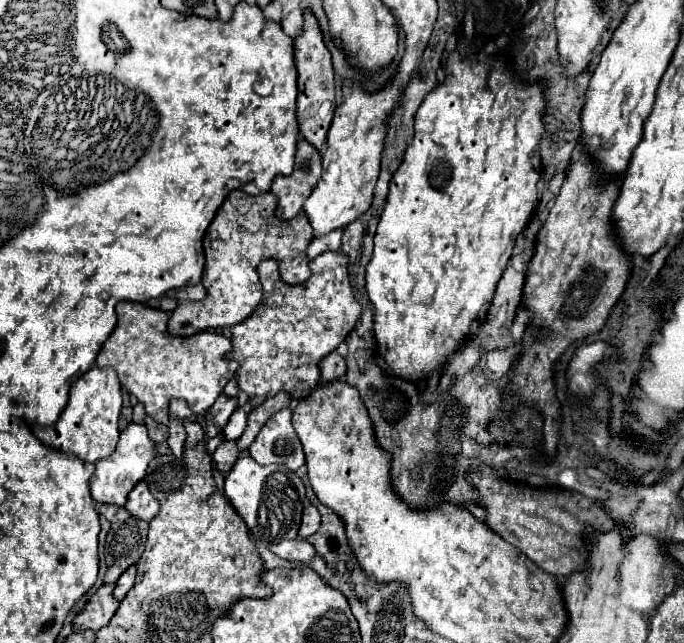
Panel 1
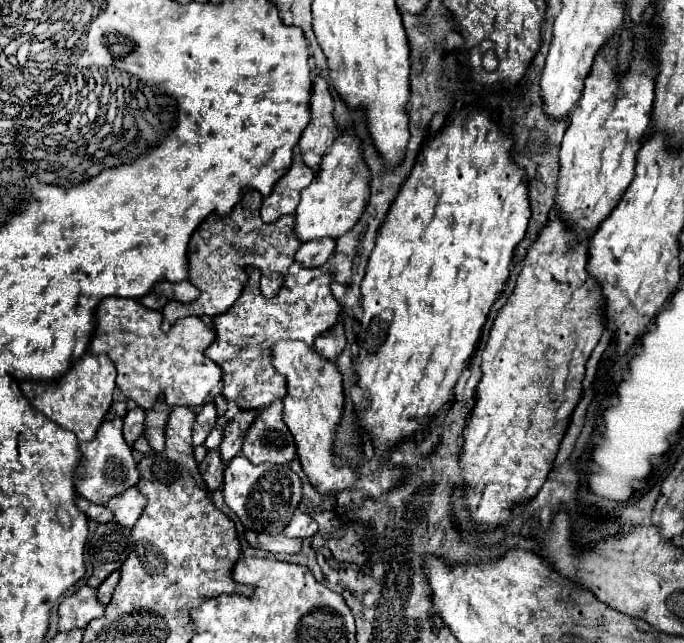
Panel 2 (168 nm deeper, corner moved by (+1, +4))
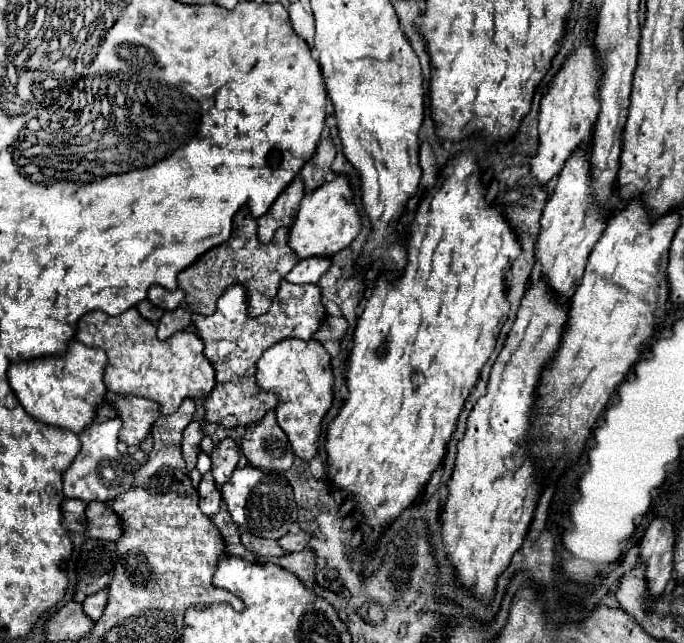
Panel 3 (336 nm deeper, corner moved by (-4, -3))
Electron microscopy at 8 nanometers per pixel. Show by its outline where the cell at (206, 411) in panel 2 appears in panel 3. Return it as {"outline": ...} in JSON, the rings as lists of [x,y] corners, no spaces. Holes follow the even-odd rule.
{"outline":[[[191,422],[185,432],[183,432],[183,440],[181,440],[181,448],[183,448],[183,458],[187,462],[187,470],[193,470],[197,464],[197,454],[199,454],[199,442],[203,438],[203,432],[199,428],[197,422]]]}

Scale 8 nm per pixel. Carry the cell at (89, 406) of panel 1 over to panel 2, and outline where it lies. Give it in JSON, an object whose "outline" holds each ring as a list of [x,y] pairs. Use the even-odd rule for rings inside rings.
{"outline":[[[86,353],[80,361],[72,365],[72,369],[60,377],[54,383],[34,383],[24,381],[20,383],[20,389],[24,397],[30,401],[30,405],[40,411],[46,419],[54,421],[58,427],[72,431],[80,443],[92,441],[112,405],[112,395],[116,389],[116,367],[106,355],[92,355]]]}

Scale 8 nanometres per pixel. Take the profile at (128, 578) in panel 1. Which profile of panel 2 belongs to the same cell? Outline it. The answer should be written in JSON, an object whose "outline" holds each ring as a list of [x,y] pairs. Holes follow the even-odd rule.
{"outline":[[[114,571],[114,573],[98,587],[98,599],[100,599],[100,603],[108,605],[108,601],[112,599],[112,591],[116,589],[118,581],[120,581],[120,571]]]}

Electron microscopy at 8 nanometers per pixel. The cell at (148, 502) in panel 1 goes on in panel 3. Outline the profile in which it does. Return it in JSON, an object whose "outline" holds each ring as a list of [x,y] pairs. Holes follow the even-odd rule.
{"outline":[[[91,502],[85,512],[85,536],[95,540],[119,540],[121,538],[121,522],[113,516],[113,510],[105,506],[105,502]]]}

